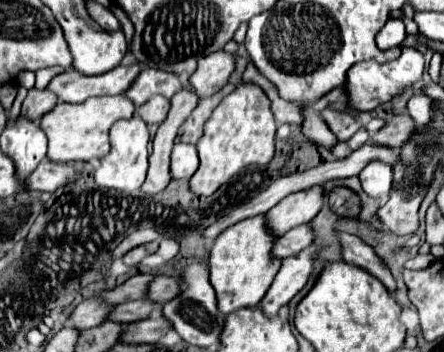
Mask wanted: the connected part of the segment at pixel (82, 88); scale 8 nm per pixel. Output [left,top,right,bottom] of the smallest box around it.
[47,63,143,103]

